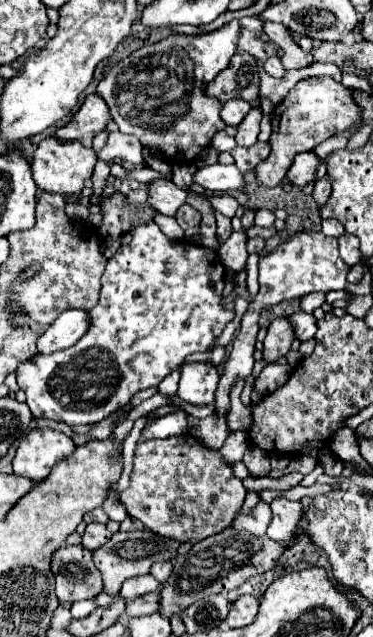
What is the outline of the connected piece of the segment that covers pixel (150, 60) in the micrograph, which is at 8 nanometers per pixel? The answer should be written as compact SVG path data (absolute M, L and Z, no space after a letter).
M232 20L210 34L168 36L152 46L142 46L120 60L98 84L98 94L108 104L120 132L136 134L142 146L158 148L170 164L200 158L218 130L234 136L236 128L220 118L222 102L206 96L206 86L228 66L236 52L238 34L240 22Z

